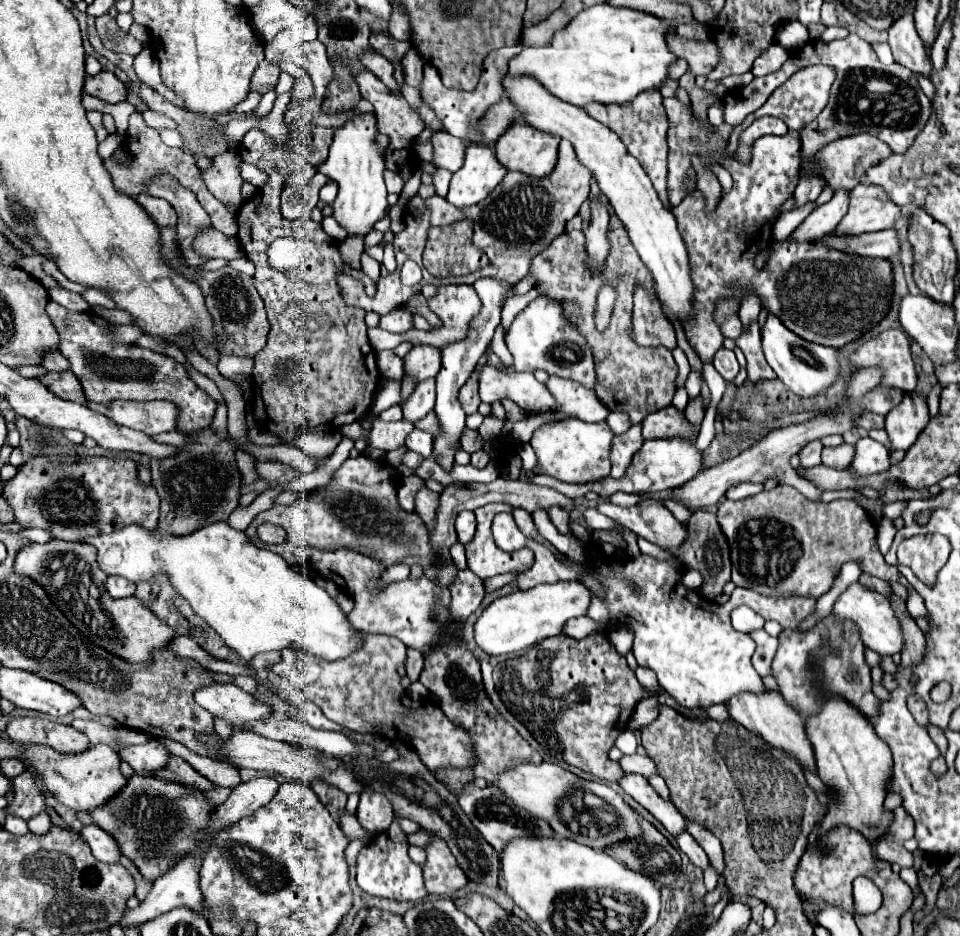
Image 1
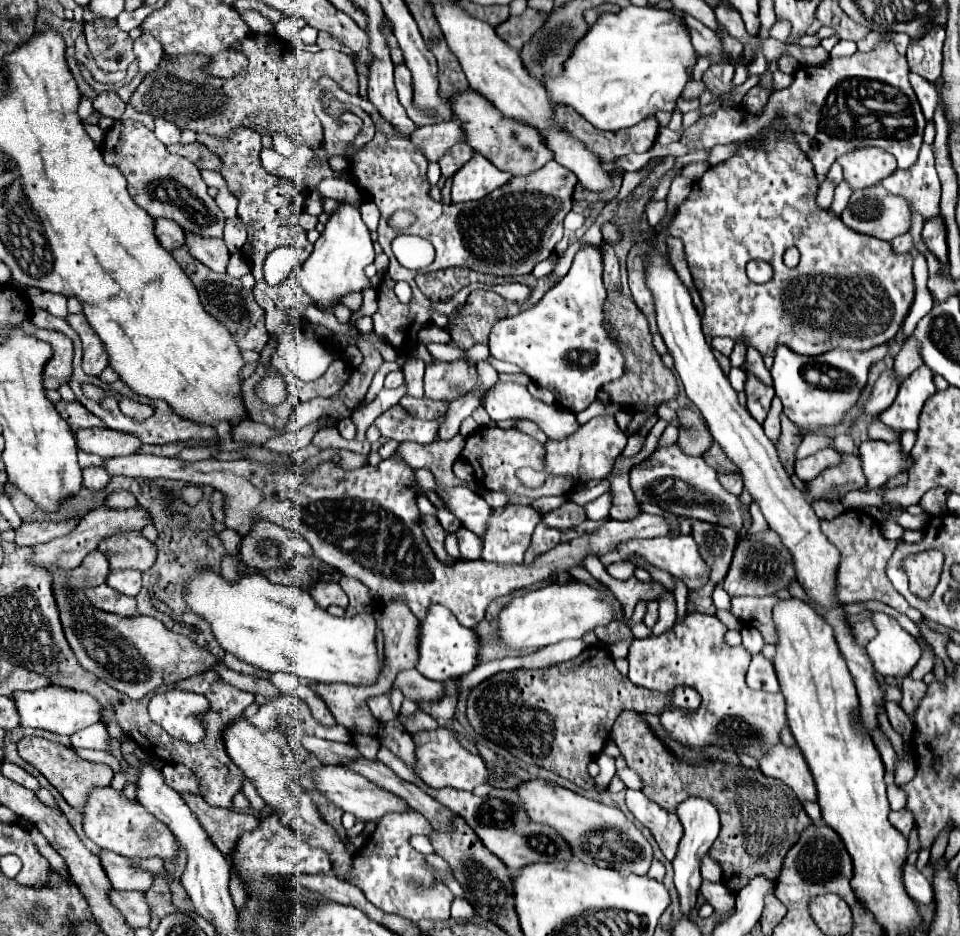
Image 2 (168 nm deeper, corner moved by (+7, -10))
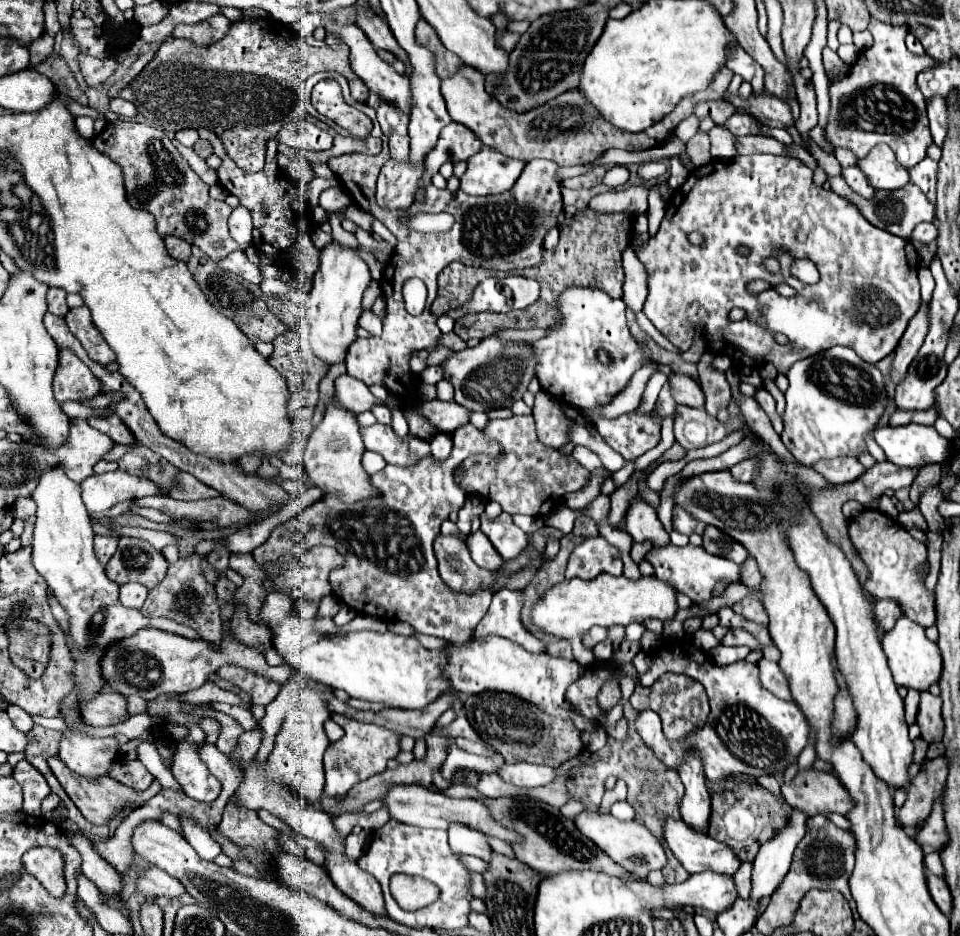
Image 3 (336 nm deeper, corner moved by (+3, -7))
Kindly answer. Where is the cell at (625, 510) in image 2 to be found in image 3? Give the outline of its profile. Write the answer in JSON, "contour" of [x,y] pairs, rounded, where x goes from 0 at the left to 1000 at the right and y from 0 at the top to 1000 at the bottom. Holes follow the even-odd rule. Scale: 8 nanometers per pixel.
{"contour":[[[661,533],[651,550],[651,567],[661,576],[661,578],[680,578],[684,580],[697,580],[697,572],[691,565],[689,557],[684,554],[684,548],[680,542],[676,542],[672,535]]]}

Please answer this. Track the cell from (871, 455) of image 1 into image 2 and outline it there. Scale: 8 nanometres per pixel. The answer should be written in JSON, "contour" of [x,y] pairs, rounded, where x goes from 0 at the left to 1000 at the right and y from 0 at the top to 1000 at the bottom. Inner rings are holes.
{"contour":[[[903,470],[895,476],[897,494],[903,509],[902,524],[922,519],[922,515],[936,504],[945,504],[951,498],[949,485],[941,485],[939,472]]]}

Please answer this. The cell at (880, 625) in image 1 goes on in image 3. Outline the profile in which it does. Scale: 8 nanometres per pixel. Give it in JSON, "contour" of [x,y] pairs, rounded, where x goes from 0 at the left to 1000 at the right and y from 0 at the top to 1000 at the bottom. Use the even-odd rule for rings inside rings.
{"contour":[[[936,659],[932,670],[918,681],[918,691],[926,704],[926,715],[930,719],[930,725],[934,732],[941,732],[945,736],[966,738],[974,728],[978,728],[980,721],[980,700],[972,685],[964,681],[964,672],[955,666],[951,666],[945,659]]]}

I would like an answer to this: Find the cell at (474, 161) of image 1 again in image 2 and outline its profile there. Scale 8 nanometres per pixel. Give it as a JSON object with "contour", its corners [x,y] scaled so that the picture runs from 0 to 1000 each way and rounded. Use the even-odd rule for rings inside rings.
{"contour":[[[495,162],[495,167],[484,177],[480,177],[472,188],[470,212],[474,218],[499,214],[511,207],[516,201],[522,201],[532,190],[534,188],[530,184],[518,182],[509,171]]]}

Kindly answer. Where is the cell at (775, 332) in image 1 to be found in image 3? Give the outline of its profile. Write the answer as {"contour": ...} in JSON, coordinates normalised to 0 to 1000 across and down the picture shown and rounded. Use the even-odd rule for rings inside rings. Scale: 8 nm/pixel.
{"contour":[[[866,371],[847,381],[834,384],[820,396],[822,416],[818,418],[818,458],[814,469],[834,497],[872,486],[893,488],[901,482],[899,467],[909,460],[922,439],[922,411],[916,394],[899,386],[884,371]]]}

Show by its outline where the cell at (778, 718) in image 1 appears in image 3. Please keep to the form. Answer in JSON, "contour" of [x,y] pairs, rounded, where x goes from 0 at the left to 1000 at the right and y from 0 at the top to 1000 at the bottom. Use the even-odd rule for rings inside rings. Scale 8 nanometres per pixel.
{"contour":[[[847,817],[832,822],[822,837],[814,837],[814,849],[822,862],[836,866],[841,873],[857,866],[880,871],[889,862],[884,847],[868,826],[853,824]]]}

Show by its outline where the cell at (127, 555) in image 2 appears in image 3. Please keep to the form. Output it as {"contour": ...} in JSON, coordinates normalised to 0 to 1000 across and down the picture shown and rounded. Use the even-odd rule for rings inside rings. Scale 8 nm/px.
{"contour":[[[130,574],[124,578],[124,587],[116,595],[116,604],[111,604],[109,610],[111,616],[124,625],[143,621],[153,629],[159,629],[172,616],[174,599],[153,578]]]}

